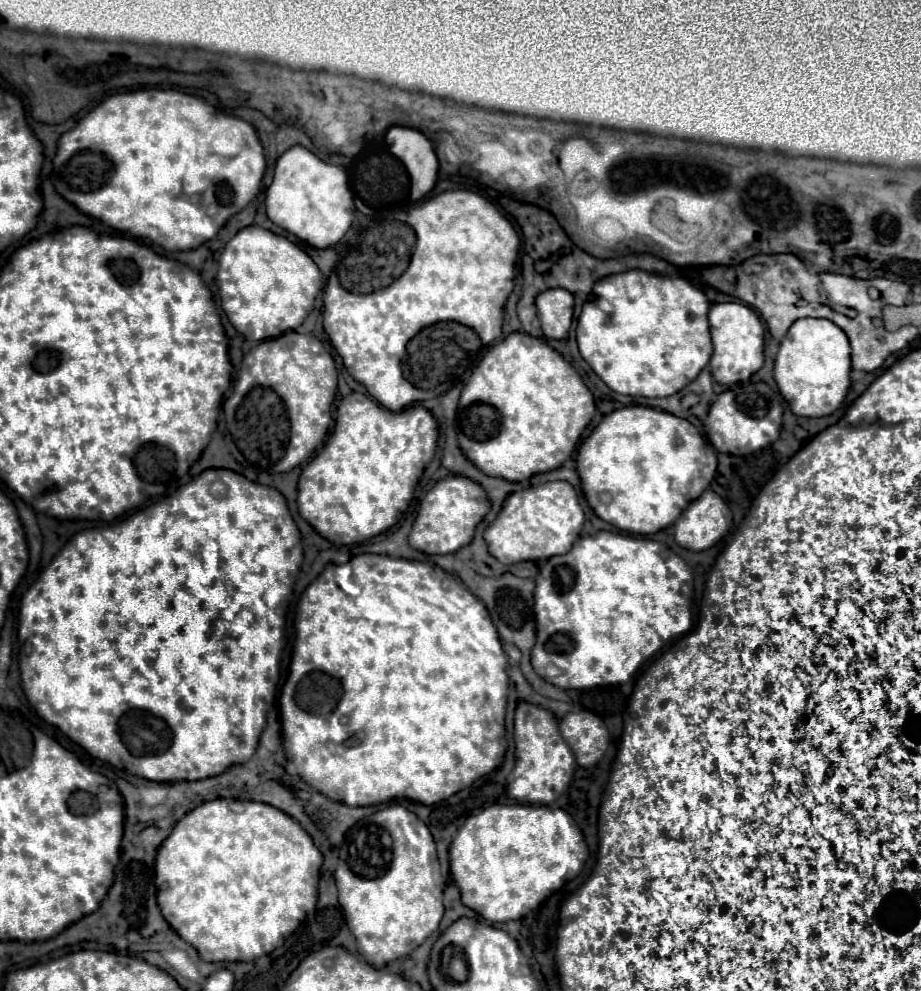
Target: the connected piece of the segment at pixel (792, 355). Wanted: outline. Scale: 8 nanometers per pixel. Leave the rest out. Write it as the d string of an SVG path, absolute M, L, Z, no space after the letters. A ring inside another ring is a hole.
M824 318L796 320L780 342L774 362L774 380L796 416L820 418L840 408L850 388L850 342L842 328Z

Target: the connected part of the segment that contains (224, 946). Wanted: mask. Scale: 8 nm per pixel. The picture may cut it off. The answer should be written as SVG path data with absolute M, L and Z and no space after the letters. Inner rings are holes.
M216 798L210 802L200 804L192 812L188 812L172 830L172 834L162 842L156 856L156 888L157 902L162 910L166 922L178 932L178 936L192 944L204 962L252 962L262 954L270 954L272 950L280 948L284 940L302 924L308 912L316 909L316 894L318 894L318 880L320 880L320 866L322 866L322 852L314 846L310 834L288 814L282 810L250 800L234 800L234 798Z

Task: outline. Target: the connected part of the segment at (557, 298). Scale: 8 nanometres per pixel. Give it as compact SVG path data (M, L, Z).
M552 288L538 294L534 304L542 324L542 332L548 338L566 338L574 316L572 294L564 288Z

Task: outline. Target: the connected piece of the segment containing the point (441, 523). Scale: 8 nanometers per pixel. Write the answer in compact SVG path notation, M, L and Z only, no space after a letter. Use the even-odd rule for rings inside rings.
M448 476L436 482L434 488L426 494L426 498L420 502L420 510L408 542L412 548L424 554L452 554L472 542L476 524L486 516L488 510L490 502L480 484L464 476Z

